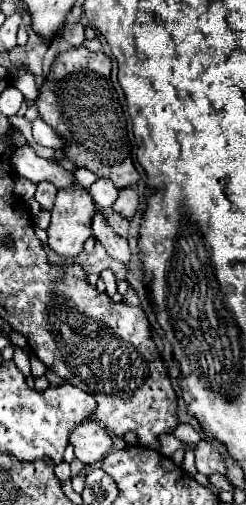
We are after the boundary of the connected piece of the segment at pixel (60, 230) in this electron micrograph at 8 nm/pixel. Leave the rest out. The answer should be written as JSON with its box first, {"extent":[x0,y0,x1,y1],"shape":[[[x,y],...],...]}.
{"extent":[47,181,95,255],"shape":[[[73,181],[73,185],[59,189],[55,207],[51,209],[47,245],[59,255],[77,255],[83,249],[85,239],[93,235],[93,215],[95,201],[79,181]]]}

